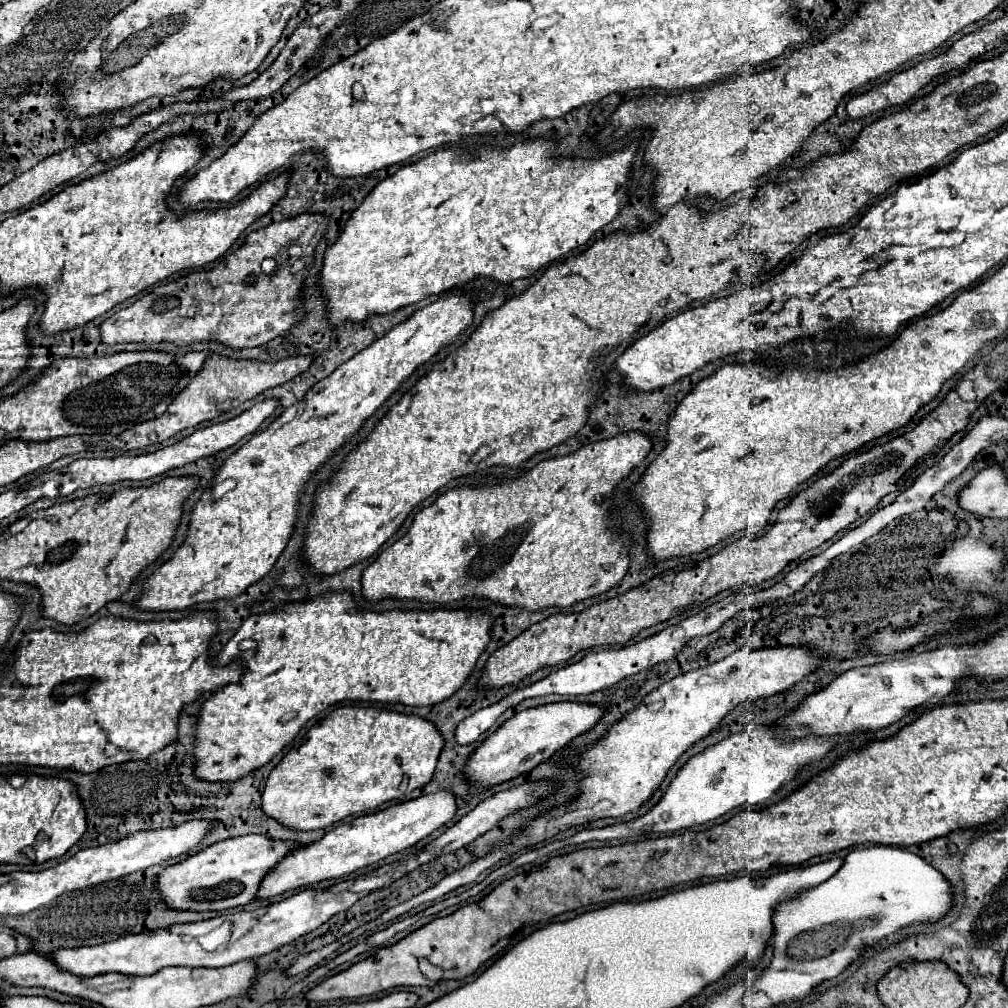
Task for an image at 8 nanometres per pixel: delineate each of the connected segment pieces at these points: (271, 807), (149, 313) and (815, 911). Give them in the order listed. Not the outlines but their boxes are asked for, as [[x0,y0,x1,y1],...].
[[261,706,443,830],[101,214,323,348],[755,846,953,1004]]

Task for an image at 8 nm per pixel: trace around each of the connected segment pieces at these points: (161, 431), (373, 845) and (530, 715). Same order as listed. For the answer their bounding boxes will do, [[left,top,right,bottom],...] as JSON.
[[119,356,311,450],[255,790,457,900],[463,702,603,788]]

